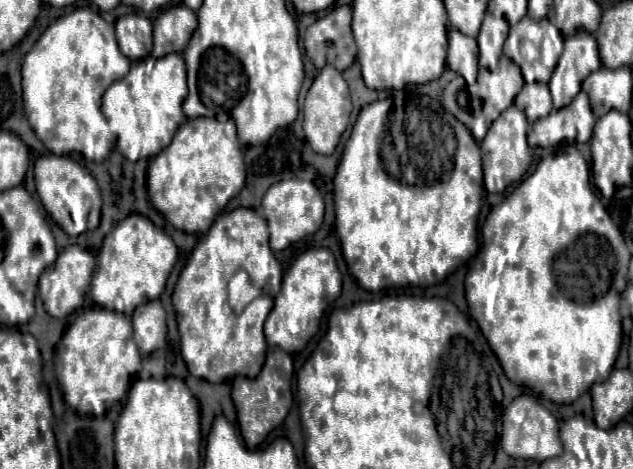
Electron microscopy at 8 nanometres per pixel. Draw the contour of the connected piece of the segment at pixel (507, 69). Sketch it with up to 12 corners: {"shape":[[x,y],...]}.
{"shape":[[504,53],[478,69],[483,104],[465,124],[481,142],[491,122],[513,104],[525,82]]}

